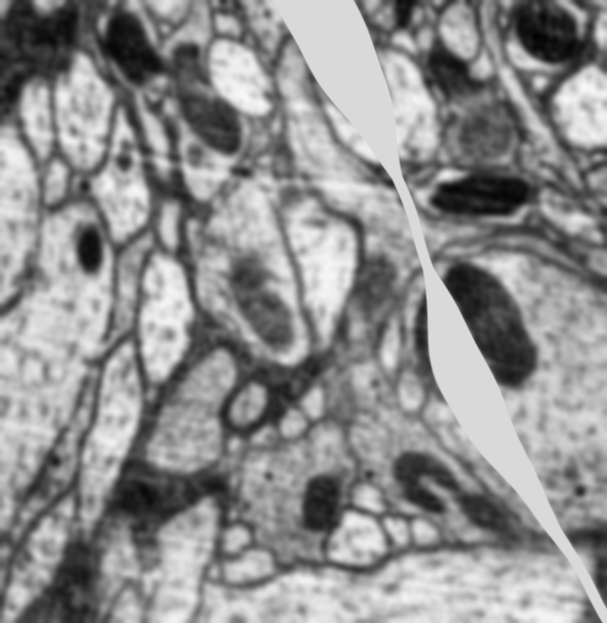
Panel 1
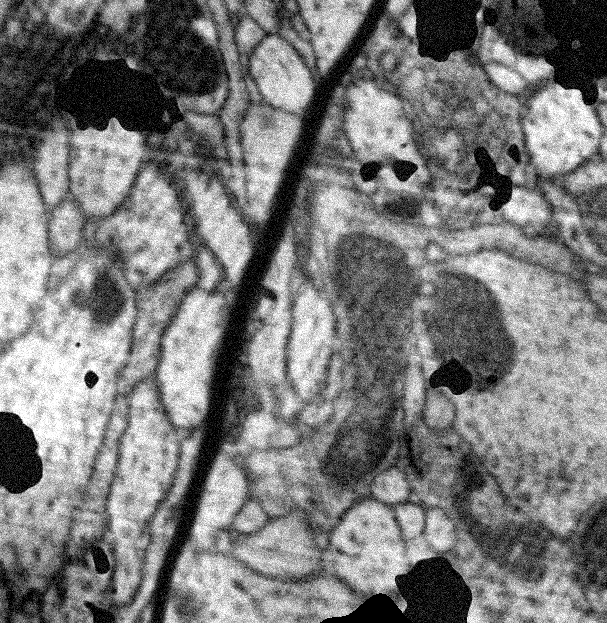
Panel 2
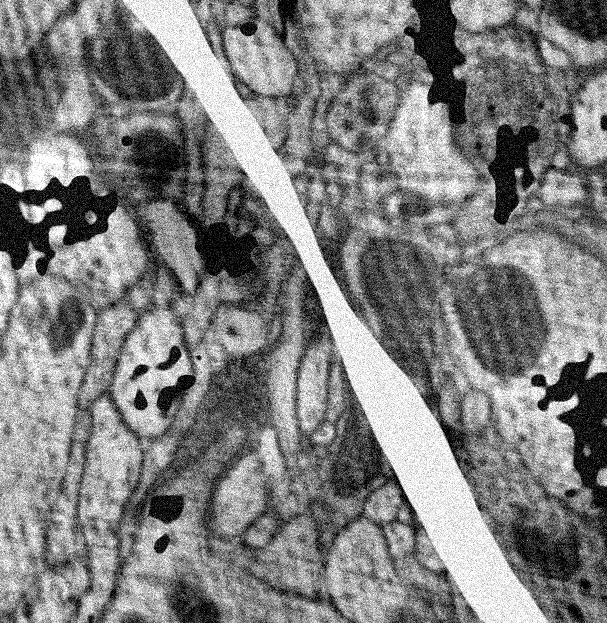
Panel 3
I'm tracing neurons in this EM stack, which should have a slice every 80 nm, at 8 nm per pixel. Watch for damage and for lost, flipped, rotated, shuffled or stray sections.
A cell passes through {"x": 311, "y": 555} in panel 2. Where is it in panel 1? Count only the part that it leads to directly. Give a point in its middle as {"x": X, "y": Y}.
{"x": 256, "y": 565}

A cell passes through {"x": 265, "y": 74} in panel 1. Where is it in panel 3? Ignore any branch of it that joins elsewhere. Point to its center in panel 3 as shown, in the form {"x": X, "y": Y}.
{"x": 255, "y": 53}

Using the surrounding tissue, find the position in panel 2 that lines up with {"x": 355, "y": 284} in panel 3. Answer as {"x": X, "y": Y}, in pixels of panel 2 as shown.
{"x": 328, "y": 280}

